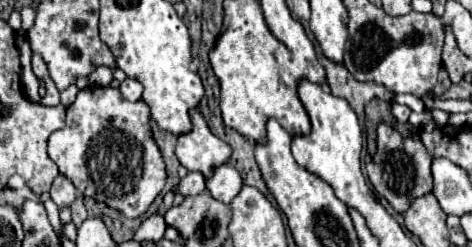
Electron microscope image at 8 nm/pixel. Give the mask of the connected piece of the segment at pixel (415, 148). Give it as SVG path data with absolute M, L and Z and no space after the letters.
M380 123L378 125L378 151L372 157L372 161L366 165L366 173L376 193L382 195L394 207L394 211L404 213L416 197L432 191L430 163L432 163L432 157L426 151L422 141L402 137L392 125Z

